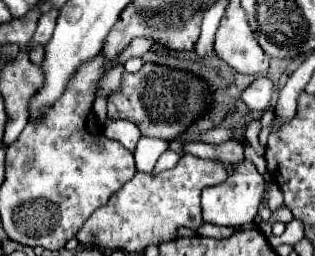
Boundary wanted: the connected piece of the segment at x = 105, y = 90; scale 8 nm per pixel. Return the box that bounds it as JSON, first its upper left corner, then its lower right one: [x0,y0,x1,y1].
[99,66,123,94]

